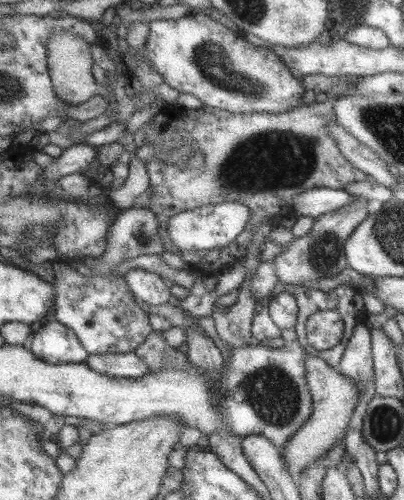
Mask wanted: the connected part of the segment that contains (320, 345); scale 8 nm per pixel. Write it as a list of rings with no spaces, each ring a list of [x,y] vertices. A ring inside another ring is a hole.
[[[317,311],[309,316],[306,323],[306,335],[309,345],[315,351],[334,348],[343,337],[343,316],[337,311]]]

